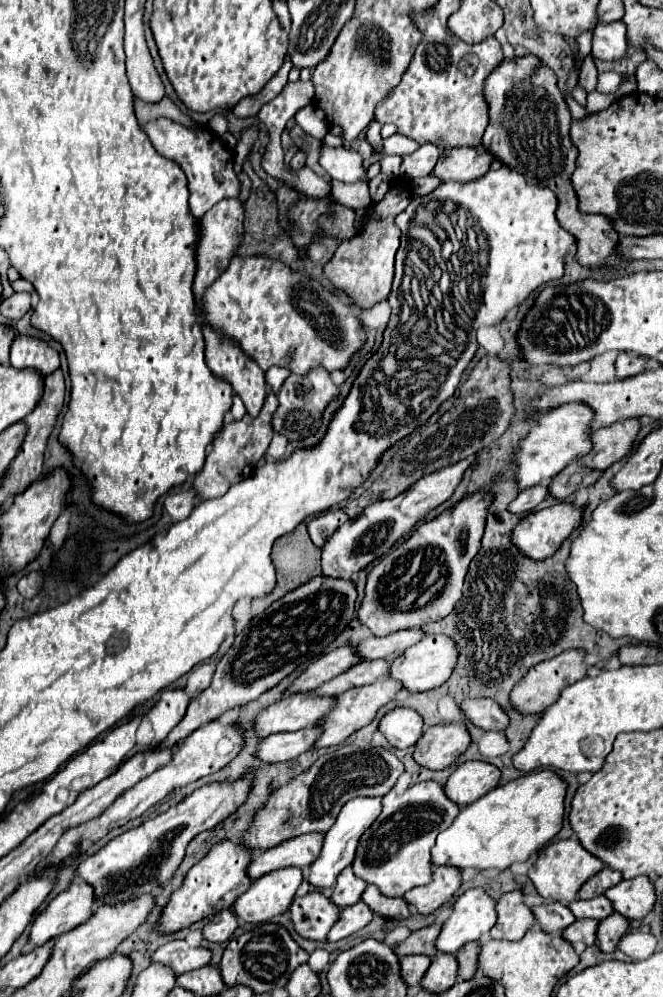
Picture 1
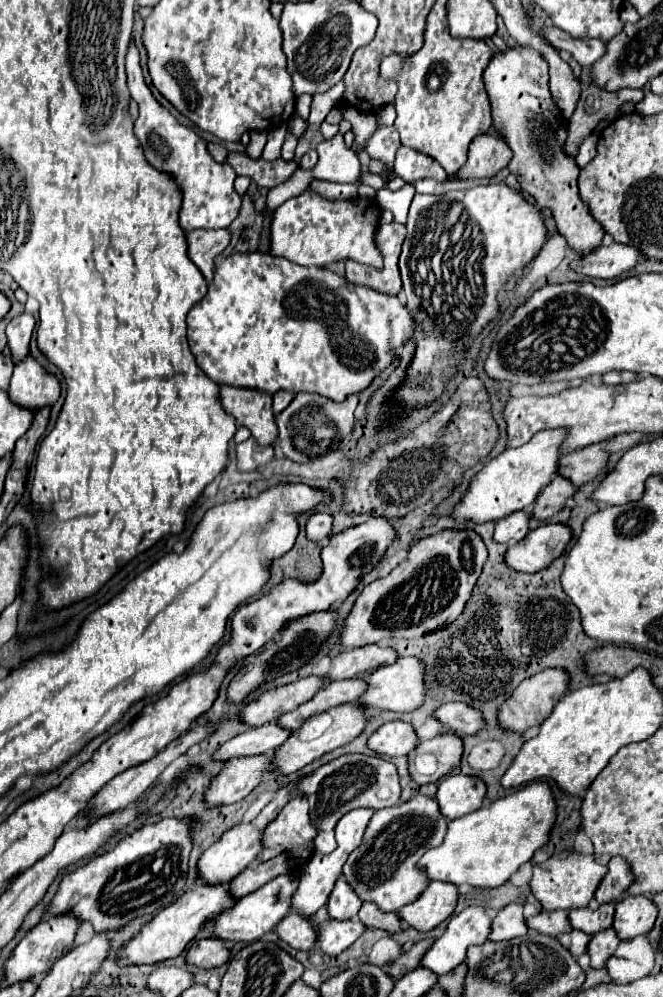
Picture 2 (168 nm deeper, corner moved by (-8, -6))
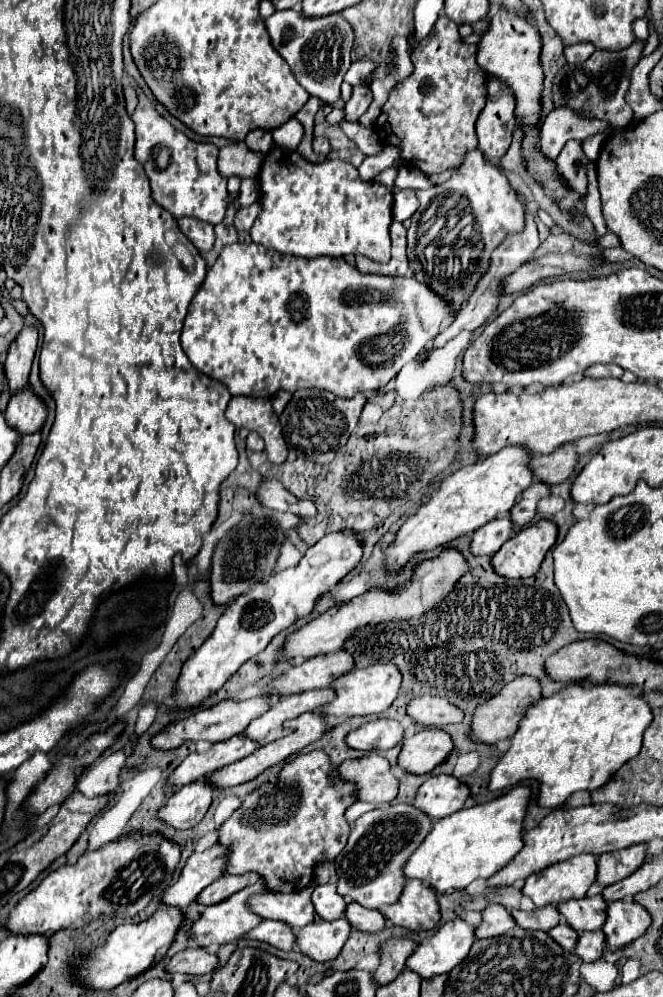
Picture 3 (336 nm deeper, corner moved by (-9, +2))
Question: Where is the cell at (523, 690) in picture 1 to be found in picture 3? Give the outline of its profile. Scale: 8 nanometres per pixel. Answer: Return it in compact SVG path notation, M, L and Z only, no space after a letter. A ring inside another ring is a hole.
M516 676L508 686L504 686L496 696L492 696L492 700L486 700L484 704L480 704L480 708L476 708L470 726L472 740L482 744L496 744L498 740L510 738L516 732L516 726L520 724L526 708L538 700L540 700L540 684L530 676Z

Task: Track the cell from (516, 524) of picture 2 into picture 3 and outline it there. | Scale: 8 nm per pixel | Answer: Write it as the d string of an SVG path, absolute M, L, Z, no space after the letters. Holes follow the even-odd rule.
M500 518L488 522L484 528L478 528L470 538L470 552L474 556L492 556L500 546L514 534L514 524L510 518Z

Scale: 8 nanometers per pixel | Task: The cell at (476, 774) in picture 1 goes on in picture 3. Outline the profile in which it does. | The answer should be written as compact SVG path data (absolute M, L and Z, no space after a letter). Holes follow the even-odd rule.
M432 776L428 778L416 792L414 806L428 814L430 820L446 818L460 808L464 808L466 798L470 796L470 788L458 782L454 776Z

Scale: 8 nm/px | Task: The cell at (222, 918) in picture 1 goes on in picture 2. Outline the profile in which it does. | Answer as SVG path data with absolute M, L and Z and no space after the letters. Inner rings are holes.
M215 936L195 940L187 950L187 960L201 968L221 966L229 958L231 958L231 950L227 948L227 944L223 944L223 940L215 940Z

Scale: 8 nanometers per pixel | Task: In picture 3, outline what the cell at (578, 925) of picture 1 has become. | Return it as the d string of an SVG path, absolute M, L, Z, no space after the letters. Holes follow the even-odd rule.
M558 924L558 926L554 926L548 934L552 936L552 940L556 940L556 942L558 942L564 950L568 950L568 952L574 948L574 944L576 944L576 940L578 940L576 930L572 930L568 924Z

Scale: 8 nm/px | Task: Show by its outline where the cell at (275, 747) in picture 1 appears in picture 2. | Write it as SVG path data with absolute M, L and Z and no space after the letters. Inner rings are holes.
M271 754L231 758L221 774L211 782L205 800L211 806L239 802L263 780L263 776L273 772L275 768L271 768Z

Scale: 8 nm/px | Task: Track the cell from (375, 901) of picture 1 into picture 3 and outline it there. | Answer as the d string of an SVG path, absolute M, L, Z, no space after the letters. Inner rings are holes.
M348 904L346 906L346 920L350 922L352 928L362 930L362 932L380 932L386 926L384 916L378 910L368 910L360 904Z

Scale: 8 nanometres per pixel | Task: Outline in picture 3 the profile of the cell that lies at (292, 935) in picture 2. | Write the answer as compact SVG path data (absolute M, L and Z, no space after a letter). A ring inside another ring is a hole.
M264 920L260 926L256 926L252 932L248 932L244 938L266 942L284 952L292 950L296 944L296 936L294 936L292 928L288 928L286 924L274 922L274 920Z

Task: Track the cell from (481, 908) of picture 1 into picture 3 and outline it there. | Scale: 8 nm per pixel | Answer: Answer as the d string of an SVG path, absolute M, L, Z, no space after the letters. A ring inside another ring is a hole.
M456 918L436 930L436 934L420 944L406 960L406 970L428 980L438 974L448 974L458 966L474 944L474 928Z

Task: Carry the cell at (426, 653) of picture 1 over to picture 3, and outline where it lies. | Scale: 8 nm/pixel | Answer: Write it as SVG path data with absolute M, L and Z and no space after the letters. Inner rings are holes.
M374 664L362 670L346 672L344 676L338 676L332 680L330 688L336 692L336 698L328 704L324 704L318 714L330 716L330 718L344 718L344 716L366 716L366 714L380 714L384 712L398 696L400 688L400 672L394 664Z

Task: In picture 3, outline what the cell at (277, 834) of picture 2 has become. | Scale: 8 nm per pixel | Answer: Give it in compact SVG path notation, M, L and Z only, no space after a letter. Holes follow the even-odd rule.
M312 750L308 754L298 754L294 760L286 762L276 782L264 782L254 792L250 792L242 806L218 828L218 844L228 850L226 874L246 874L256 872L262 876L266 890L270 892L298 892L312 884L314 866L320 862L334 860L344 848L350 824L344 820L348 804L354 804L356 786L338 776L338 768L330 762L324 750Z

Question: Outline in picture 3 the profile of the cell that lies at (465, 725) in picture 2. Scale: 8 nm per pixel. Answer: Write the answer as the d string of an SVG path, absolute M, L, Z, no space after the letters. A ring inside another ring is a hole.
M438 696L412 698L410 704L406 706L406 714L420 726L436 726L436 728L456 724L464 718L464 712L460 712L460 708Z

